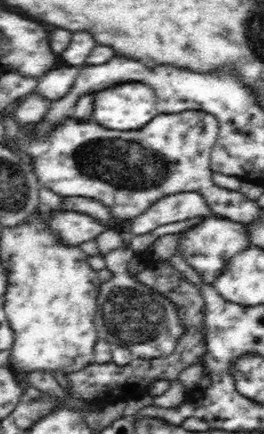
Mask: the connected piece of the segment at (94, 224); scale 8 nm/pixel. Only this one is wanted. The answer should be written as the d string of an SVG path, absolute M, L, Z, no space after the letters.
M52 211L48 227L56 233L62 243L70 246L80 245L106 231L106 225L94 217L76 211Z

